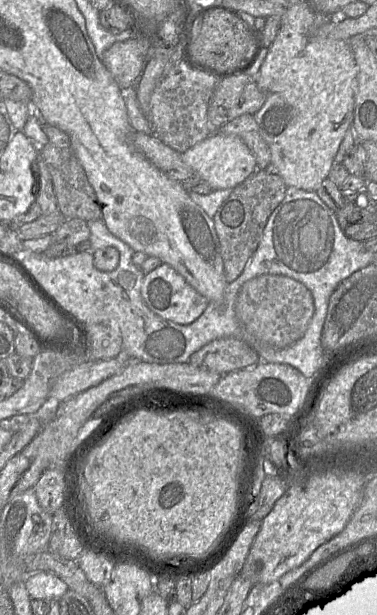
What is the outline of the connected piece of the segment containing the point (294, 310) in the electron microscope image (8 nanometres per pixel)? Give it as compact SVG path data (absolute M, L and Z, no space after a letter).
M265 274L241 287L235 311L238 320L257 339L274 349L283 349L303 337L314 314L314 299L299 281L284 275Z

